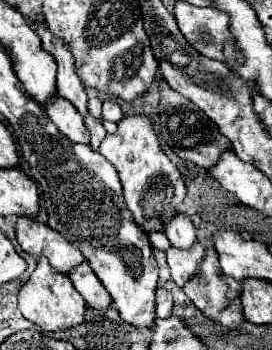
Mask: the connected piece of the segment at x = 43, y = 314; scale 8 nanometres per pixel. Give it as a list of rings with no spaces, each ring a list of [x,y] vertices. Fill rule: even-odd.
[[[39,258],[37,268],[33,270],[29,282],[25,282],[19,290],[19,310],[27,320],[37,324],[43,332],[55,332],[81,324],[85,320],[87,306],[83,296],[73,288],[71,280],[67,276],[59,276],[57,272],[51,272],[47,260]]]

